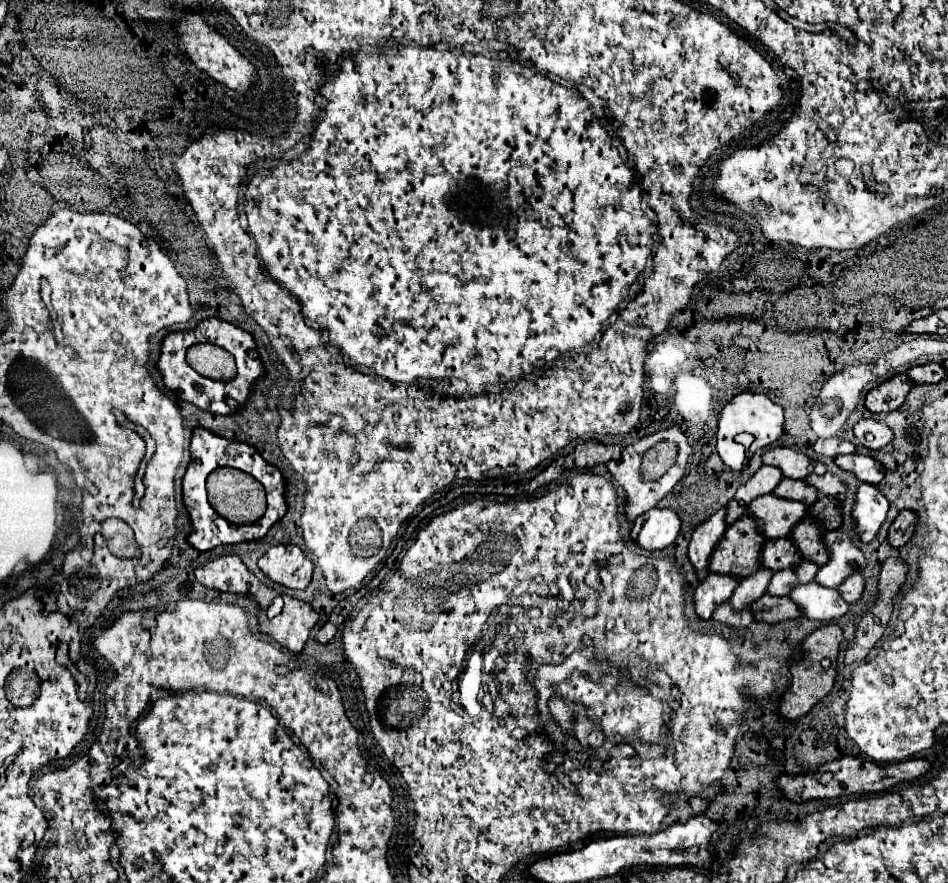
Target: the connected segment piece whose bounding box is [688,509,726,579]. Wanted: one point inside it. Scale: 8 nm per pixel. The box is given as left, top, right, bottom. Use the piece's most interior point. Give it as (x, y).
(704, 538)

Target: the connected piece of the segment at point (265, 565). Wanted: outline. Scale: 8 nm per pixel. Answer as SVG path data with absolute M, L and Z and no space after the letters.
M296 545L272 547L264 557L260 557L258 567L262 573L288 589L306 589L312 579L312 561Z

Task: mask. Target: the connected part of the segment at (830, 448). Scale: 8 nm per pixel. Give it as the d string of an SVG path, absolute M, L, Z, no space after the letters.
M818 439L818 441L814 443L814 451L816 451L816 453L820 453L820 455L834 457L834 455L854 453L854 451L856 451L856 447L854 447L854 443L844 441L844 439Z

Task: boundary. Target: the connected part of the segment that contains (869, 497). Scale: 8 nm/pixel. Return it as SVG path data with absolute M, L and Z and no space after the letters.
M862 483L856 491L852 509L854 533L862 543L870 543L876 537L880 525L886 519L886 513L888 513L886 497L878 491L876 485Z

